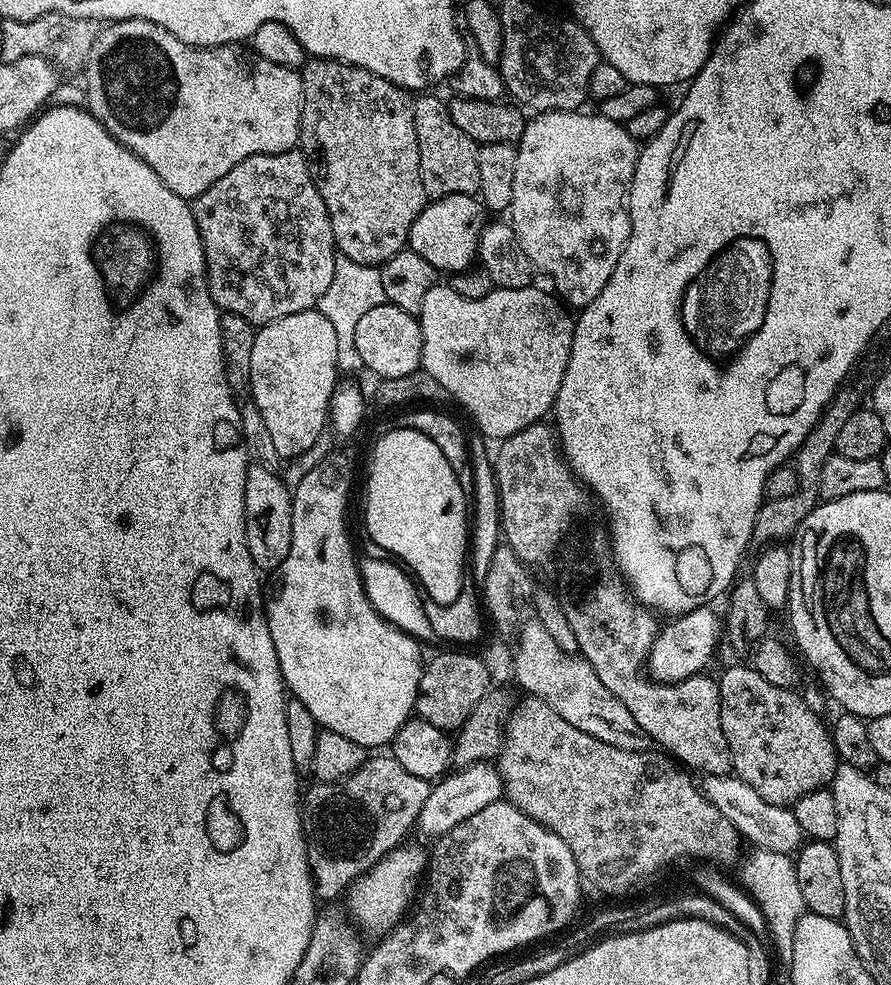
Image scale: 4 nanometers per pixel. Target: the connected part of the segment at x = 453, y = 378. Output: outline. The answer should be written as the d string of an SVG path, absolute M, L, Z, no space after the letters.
M437 282L428 291L426 298L422 298L418 319L422 330L420 363L423 371L438 378L445 393L449 397L453 396L472 415L473 422L485 428L480 429L485 433L503 433L507 420L509 433L522 430L528 424L543 421L547 417L544 415L547 412L549 415L556 403L556 392L560 388L558 377L566 374L576 325L573 317L568 317L569 309L562 306L551 291L543 292L536 287L493 287L486 298L464 300L462 294L458 294L447 283Z

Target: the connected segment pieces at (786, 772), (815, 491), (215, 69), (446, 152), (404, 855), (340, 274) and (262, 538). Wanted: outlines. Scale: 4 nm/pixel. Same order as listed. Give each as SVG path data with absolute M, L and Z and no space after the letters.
M747 663L736 664L733 668L725 670L721 676L718 676L720 685L720 717L722 718L722 734L726 734L726 742L730 746L730 754L732 755L732 772L741 779L750 784L766 800L766 802L791 806L796 803L798 798L802 798L802 794L810 794L810 790L818 790L819 788L829 787L838 767L838 757L836 747L832 741L831 731L820 721L821 717L814 710L810 710L810 706L806 706L803 695L799 691L791 688L783 688L782 686L774 686L771 682L766 682L766 678L762 678L762 674L758 674L756 669Z
M849 386L841 387L836 392L835 397L825 408L823 414L820 416L818 423L816 423L810 432L799 446L799 450L793 457L792 464L796 470L796 489L790 494L783 495L782 498L767 499L761 505L759 514L756 515L755 525L752 528L753 543L758 543L758 546L767 546L771 544L778 544L787 541L786 538L792 537L799 531L800 524L809 516L813 509L819 504L820 495L820 482L821 482L821 468L835 451L835 444L837 442L838 433L842 430L842 425L850 418L852 413L856 412L861 407L862 400L860 400L859 392Z
M118 20L97 31L96 41L94 46L90 46L88 55L82 64L83 68L84 88L88 91L87 111L92 113L95 120L102 122L105 130L118 142L122 142L122 146L138 154L138 158L142 158L142 162L146 162L146 166L150 166L154 174L158 174L158 178L162 178L162 182L166 182L166 186L174 190L174 194L178 194L183 200L189 202L195 200L206 190L210 190L210 186L214 186L218 178L230 174L230 170L234 170L238 162L258 154L293 151L300 139L300 115L304 105L304 82L301 73L294 68L283 68L274 62L266 62L266 58L256 55L255 52L244 46L220 44L216 48L196 48L195 45L182 42L177 36L170 34L170 30L149 20Z
M420 94L412 101L414 130L418 134L422 186L429 198L450 194L471 196L479 193L478 158L476 157L478 145L475 140L462 134L458 126L454 126L454 118L450 118L448 104L432 95L436 94Z
M405 843L403 846L393 849L392 852L386 853L373 868L352 881L352 886L346 893L346 901L348 900L346 906L359 925L362 928L364 926L365 933L367 933L366 931L380 932L379 934L391 932L395 925L405 919L410 905L417 899L422 877L428 867L429 853L423 852L418 845L412 843Z
M337 255L334 262L334 278L330 278L330 286L326 286L326 294L322 294L318 311L334 326L334 334L338 337L338 369L341 373L361 371L358 350L354 346L354 330L362 314L374 310L374 306L382 306L386 301L382 290L382 274L379 267L371 264L350 262L350 258Z
M249 463L246 474L246 498L244 499L246 538L250 546L250 558L257 569L279 569L286 554L290 554L292 541L292 493L284 485L283 475L271 467Z

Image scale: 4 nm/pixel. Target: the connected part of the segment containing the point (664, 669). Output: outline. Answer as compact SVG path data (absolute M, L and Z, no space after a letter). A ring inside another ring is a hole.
M697 606L681 611L668 625L661 627L656 641L648 651L646 672L653 680L661 684L677 684L678 682L701 675L712 658L716 647L722 640L722 616L712 608ZM677 619L677 620L676 620Z

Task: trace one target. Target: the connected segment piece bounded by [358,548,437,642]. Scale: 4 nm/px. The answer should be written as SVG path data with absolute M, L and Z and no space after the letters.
M384 548L382 552L371 552L363 554L358 560L360 574L364 578L364 589L374 605L377 612L390 621L396 627L407 632L409 636L415 636L417 641L430 642L430 628L426 622L426 600L437 600L428 598L428 588L418 578L406 572L406 559L399 556L393 549Z

